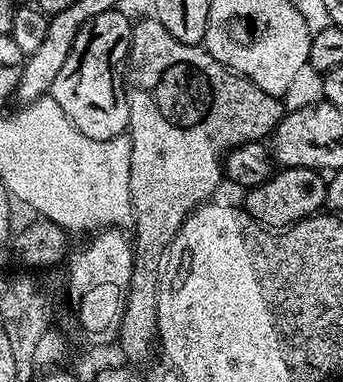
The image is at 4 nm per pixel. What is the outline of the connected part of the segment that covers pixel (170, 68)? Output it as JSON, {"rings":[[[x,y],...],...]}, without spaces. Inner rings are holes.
{"rings":[[[148,16],[141,22],[137,21],[132,28],[132,39],[128,49],[128,60],[124,71],[124,91],[128,101],[128,129],[126,131],[130,140],[130,204],[132,205],[132,224],[130,237],[132,240],[132,255],[134,256],[134,268],[130,268],[130,284],[124,297],[124,311],[120,317],[118,335],[120,334],[120,345],[118,350],[125,359],[132,362],[144,362],[155,351],[158,346],[158,300],[160,299],[160,272],[164,265],[164,256],[167,254],[174,236],[180,230],[180,226],[188,219],[189,214],[199,206],[205,205],[208,198],[222,183],[222,163],[224,158],[235,146],[241,146],[247,142],[259,142],[267,139],[276,125],[284,117],[286,109],[283,101],[274,95],[267,95],[257,84],[251,82],[241,74],[228,69],[210,54],[203,45],[182,44],[182,40],[174,40],[166,28],[154,16]]]}

